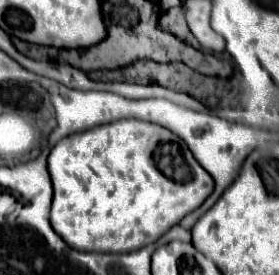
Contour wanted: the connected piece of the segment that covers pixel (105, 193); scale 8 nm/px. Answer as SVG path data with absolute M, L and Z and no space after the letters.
M134 118L66 136L52 148L48 168L54 182L50 224L70 248L80 252L134 252L154 244L186 214L200 208L214 190L212 176L194 160L182 138Z

